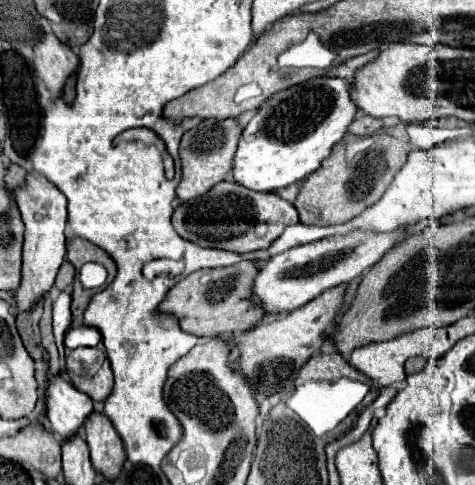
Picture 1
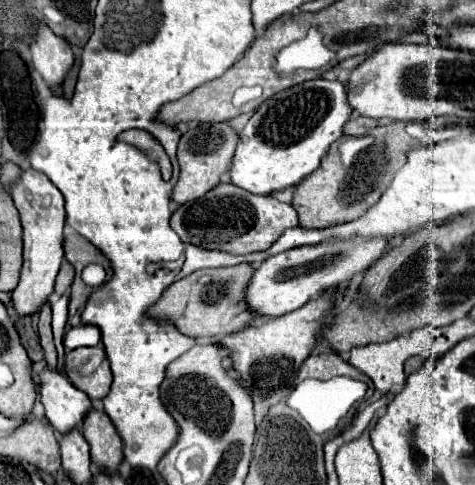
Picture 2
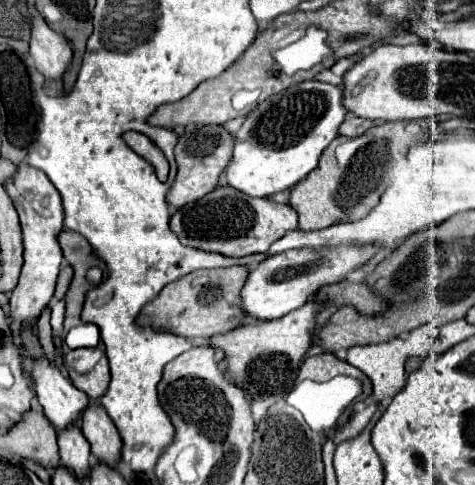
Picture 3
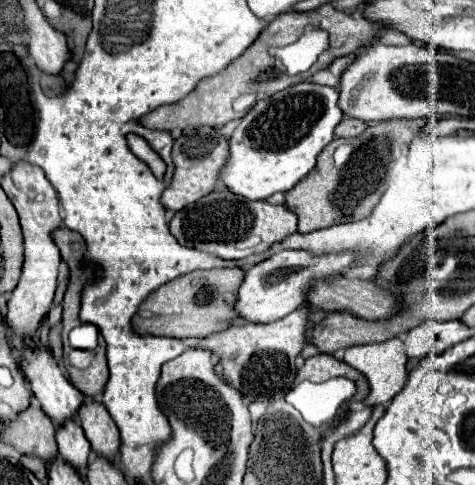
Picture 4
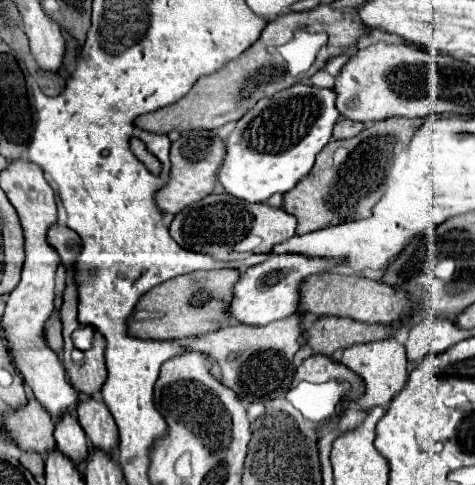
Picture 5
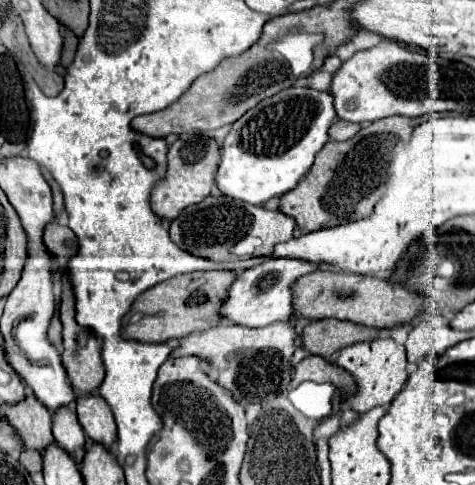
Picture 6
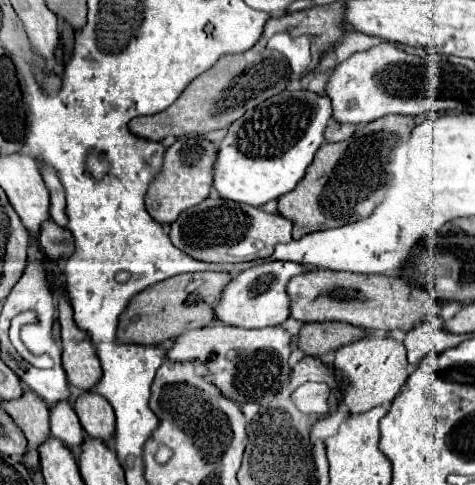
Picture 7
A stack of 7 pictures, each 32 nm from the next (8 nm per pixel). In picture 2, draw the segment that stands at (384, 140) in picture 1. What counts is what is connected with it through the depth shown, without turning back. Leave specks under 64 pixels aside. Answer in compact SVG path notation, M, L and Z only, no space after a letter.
M396 122L390 126L378 126L376 130L372 130L368 140L370 146L356 154L354 164L350 168L342 164L342 156L338 150L340 142L332 144L332 150L322 160L320 168L298 184L292 206L300 216L300 226L326 228L332 224L350 222L380 200L392 180L396 168L394 164L400 160L400 156L408 152L408 134L404 130L404 122Z

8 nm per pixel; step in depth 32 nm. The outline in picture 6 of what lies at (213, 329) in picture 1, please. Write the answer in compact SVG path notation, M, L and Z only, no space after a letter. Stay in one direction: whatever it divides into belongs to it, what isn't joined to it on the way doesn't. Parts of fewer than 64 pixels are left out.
M212 270L212 272L190 272L176 278L170 278L166 282L160 282L158 286L152 286L144 294L136 298L132 304L128 316L124 316L124 338L140 340L140 342L166 342L174 338L184 338L192 332L202 332L216 328L224 318L220 316L220 308L228 298L228 288L236 280L236 274L232 270Z

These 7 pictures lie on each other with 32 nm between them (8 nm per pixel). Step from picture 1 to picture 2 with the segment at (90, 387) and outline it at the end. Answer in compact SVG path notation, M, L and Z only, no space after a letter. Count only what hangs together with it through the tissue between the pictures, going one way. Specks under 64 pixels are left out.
M94 372L92 376L70 376L72 384L86 392L92 400L102 400L112 386L112 372Z

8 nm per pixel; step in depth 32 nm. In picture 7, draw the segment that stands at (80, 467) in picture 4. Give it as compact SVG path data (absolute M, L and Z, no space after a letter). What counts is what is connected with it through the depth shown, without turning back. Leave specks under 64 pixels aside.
M56 404L52 412L52 436L58 438L66 448L80 448L84 442L84 430L78 422L76 412L70 404Z

